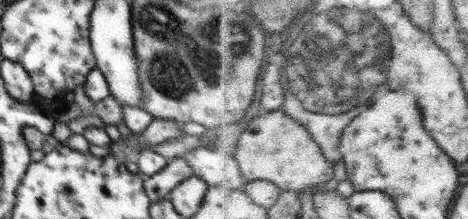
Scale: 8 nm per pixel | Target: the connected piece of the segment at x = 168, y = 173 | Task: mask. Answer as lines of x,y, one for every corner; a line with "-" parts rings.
171,159
159,173
144,180
144,190
151,202
163,198
168,200
171,190
191,176
194,176
193,168
188,165
185,159

